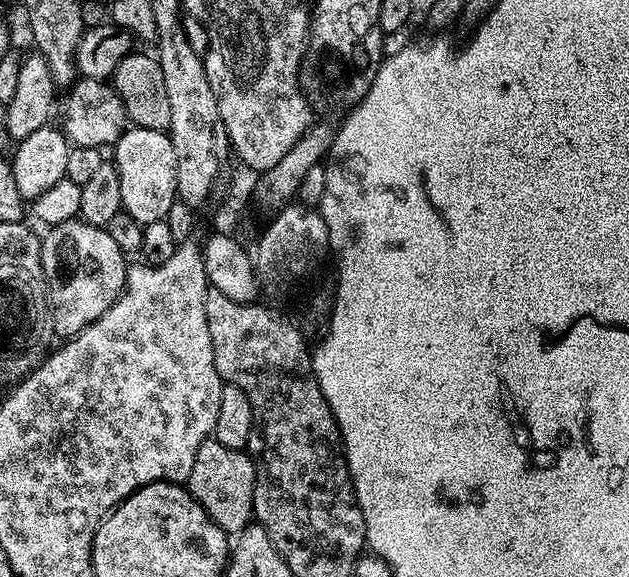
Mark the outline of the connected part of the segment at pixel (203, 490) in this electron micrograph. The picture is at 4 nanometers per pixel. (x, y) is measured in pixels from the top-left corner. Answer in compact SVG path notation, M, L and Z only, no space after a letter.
M214 438L204 441L186 478L186 487L205 512L229 534L239 534L253 519L252 499L256 485L256 467L247 451L222 446Z

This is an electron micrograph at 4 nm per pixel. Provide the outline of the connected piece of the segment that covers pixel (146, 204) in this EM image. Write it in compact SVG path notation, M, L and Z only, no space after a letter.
M135 126L121 131L116 139L116 180L121 196L123 211L129 212L140 226L165 219L172 208L172 203L177 203L176 190L176 159L172 137L168 132L159 132L149 128Z

